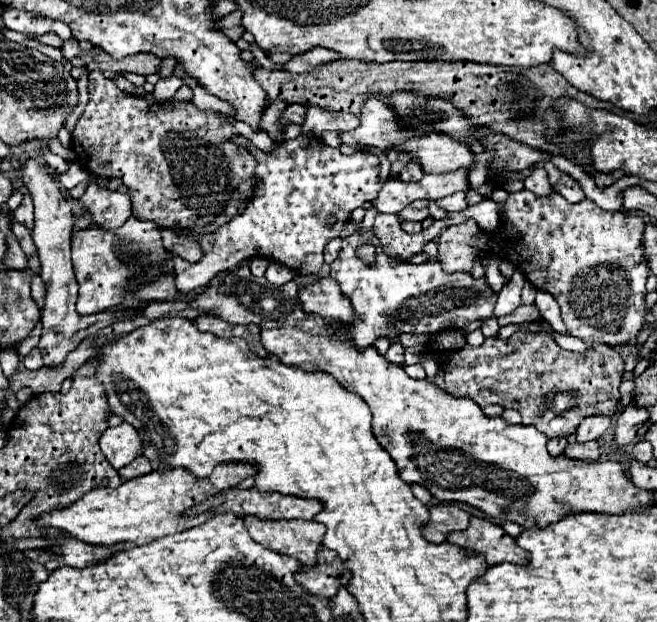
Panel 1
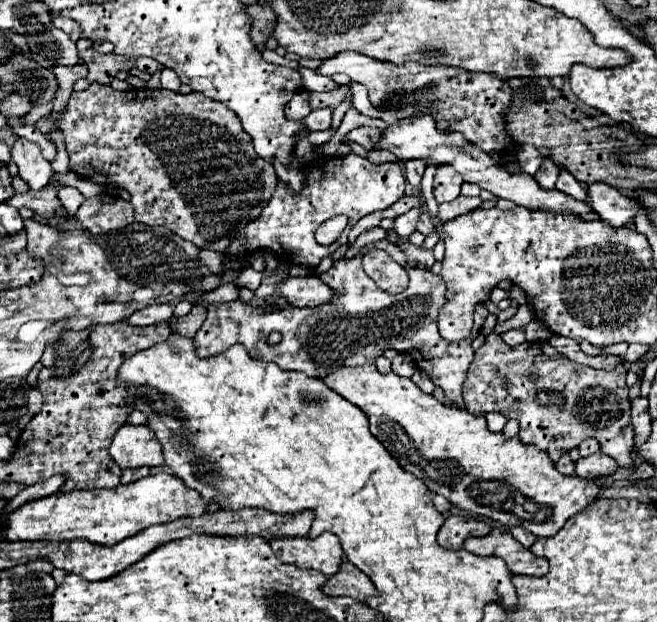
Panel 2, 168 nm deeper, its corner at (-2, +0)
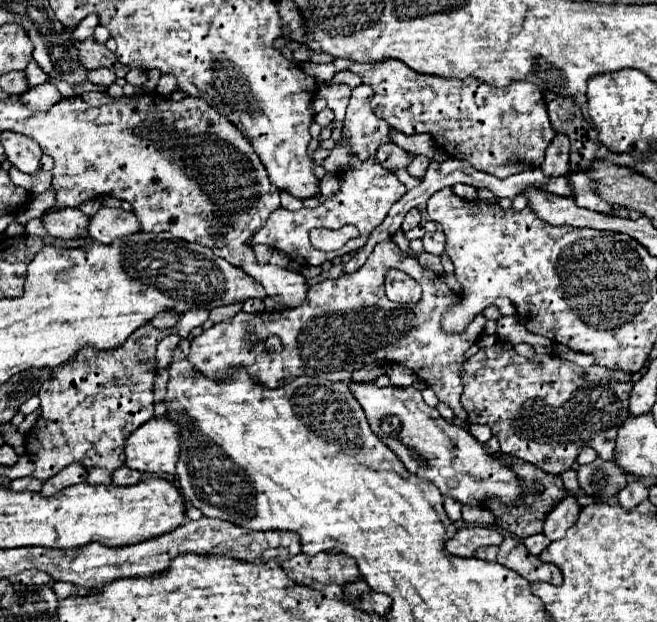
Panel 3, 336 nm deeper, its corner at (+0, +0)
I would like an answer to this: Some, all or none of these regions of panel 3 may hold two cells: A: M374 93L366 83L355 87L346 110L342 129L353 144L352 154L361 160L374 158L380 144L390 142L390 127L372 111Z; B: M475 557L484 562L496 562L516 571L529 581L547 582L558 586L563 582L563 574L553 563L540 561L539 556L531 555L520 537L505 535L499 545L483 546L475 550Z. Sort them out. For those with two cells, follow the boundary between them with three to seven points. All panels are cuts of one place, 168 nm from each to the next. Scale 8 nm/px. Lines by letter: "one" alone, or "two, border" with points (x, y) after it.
A: one
B: one

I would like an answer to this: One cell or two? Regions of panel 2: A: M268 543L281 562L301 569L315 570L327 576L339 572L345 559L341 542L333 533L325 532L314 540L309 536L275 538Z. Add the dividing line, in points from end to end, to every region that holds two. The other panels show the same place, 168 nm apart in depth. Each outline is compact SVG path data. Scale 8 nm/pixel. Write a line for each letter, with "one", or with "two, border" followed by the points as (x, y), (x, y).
A: one

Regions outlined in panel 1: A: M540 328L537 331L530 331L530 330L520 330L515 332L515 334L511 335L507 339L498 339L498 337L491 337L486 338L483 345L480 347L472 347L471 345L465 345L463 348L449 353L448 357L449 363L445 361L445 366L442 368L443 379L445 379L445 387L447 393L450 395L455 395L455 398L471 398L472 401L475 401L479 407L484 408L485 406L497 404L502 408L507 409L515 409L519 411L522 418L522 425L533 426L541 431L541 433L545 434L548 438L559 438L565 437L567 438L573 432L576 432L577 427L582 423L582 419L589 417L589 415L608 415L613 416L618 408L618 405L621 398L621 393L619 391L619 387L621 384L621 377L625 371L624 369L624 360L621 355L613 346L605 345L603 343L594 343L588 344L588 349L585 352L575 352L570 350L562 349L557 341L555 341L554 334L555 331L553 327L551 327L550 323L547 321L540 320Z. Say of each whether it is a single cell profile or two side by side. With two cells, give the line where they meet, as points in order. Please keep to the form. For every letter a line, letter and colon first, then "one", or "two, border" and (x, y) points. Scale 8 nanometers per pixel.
A: one

